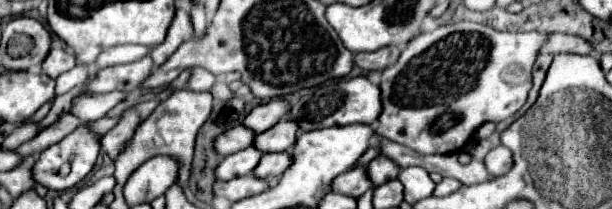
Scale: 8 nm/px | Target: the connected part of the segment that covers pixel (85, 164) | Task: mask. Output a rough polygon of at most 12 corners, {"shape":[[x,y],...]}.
{"shape":[[78,125],[50,145],[34,179],[64,191],[82,181],[102,149],[100,135]]}

